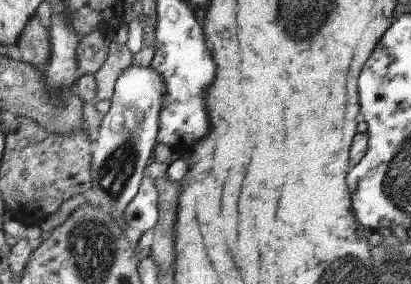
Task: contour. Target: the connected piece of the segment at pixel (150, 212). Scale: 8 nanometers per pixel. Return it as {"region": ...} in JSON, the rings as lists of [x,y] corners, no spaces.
{"region":[[[145,174],[138,193],[125,209],[122,221],[126,226],[137,228],[142,233],[157,224],[158,192],[151,176]]]}

